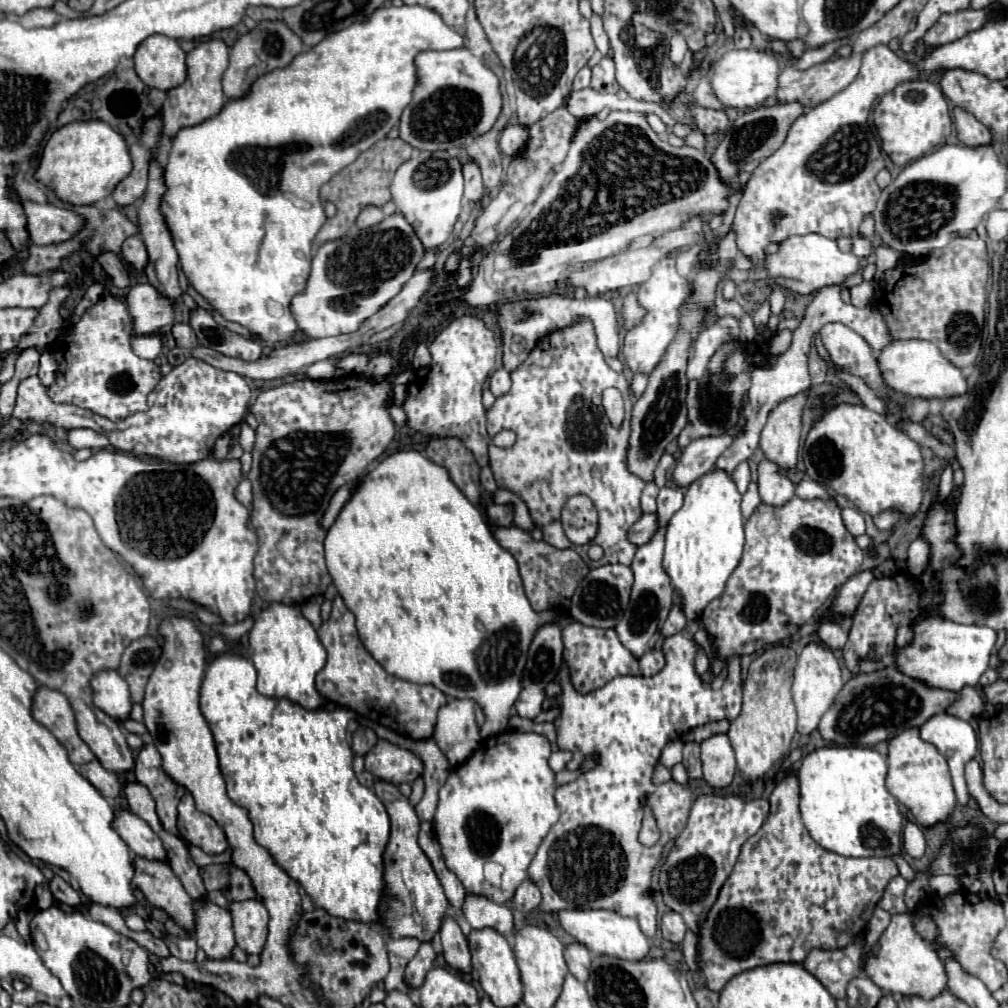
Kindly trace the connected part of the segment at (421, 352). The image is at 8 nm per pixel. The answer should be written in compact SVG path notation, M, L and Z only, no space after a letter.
M421 341L415 347L412 364L415 368L426 367L431 363L431 355L426 342Z

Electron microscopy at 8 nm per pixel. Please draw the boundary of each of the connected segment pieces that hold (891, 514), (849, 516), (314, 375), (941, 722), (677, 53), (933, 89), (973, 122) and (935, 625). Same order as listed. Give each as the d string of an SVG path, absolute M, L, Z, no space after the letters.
M886 509L884 513L874 517L874 523L878 529L894 529L900 521L902 521L902 517L900 517L898 509Z
M844 509L844 523L852 535L864 535L864 517L856 509Z
M324 359L324 361L316 361L312 365L308 365L306 369L306 375L310 379L320 379L320 381L330 381L334 377L338 369L338 359Z
M938 713L920 727L920 737L936 745L938 751L948 759L956 797L964 805L968 801L964 765L978 753L976 731L968 721L952 717L950 713Z
M676 33L674 37L672 37L672 41L670 41L670 59L678 65L682 59L684 59L684 55L686 55L686 51L688 51L688 47L686 47L686 41L684 41L684 37L680 35L680 33Z
M926 79L904 81L890 93L884 93L874 107L874 125L882 139L882 149L896 165L908 165L910 161L936 151L952 133L948 101L936 83Z
M954 107L952 111L952 117L954 117L954 127L956 127L956 133L958 133L958 139L964 143L964 145L986 145L986 143L992 143L992 133L988 131L986 125L982 125L972 113L968 113L966 109L960 109L960 107Z
M924 617L912 625L914 643L896 649L896 665L908 677L916 677L938 689L960 691L962 687L978 685L978 679L988 669L990 653L996 645L996 631L982 625L958 625L942 617Z

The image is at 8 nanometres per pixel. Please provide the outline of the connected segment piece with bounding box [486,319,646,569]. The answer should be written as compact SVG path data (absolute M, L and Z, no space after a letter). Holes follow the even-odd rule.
M580 319L578 323L572 323L564 329L556 329L552 333L544 335L536 343L536 347L530 351L526 361L520 363L518 369L514 369L510 373L512 389L504 397L496 399L496 403L486 411L486 419L488 419L488 433L492 437L502 429L512 429L516 433L516 443L510 449L500 449L500 447L490 445L490 467L492 467L498 487L516 491L516 495L528 505L530 517L536 523L536 527L542 529L546 543L550 543L556 549L574 549L586 561L586 565L590 569L606 565L606 563L630 565L632 557L636 553L636 545L632 545L628 541L628 529L642 517L640 493L646 487L646 483L640 477L632 475L626 469L626 449L628 449L630 413L632 413L630 385L628 385L628 381L624 381L624 389L622 389L622 397L626 403L626 419L622 423L622 429L614 429L608 423L604 409L592 401L594 395L590 391L596 387L594 385L590 387L586 381L582 381L582 375L578 375L578 373L582 373L582 369L576 369L576 365L578 365L576 351L580 351L580 349L576 349L578 341L592 339L592 337L588 337L588 333L580 333L580 325L584 325L584 321L588 321L588 319ZM578 493L588 495L596 503L596 509L600 515L600 529L598 529L596 539L592 541L604 549L604 557L600 561L592 561L588 557L590 545L574 545L566 539L566 535L562 531L560 509L568 497L578 495Z

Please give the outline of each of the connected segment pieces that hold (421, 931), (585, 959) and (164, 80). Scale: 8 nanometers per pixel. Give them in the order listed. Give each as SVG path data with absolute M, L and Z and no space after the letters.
M376 781L374 793L384 803L386 813L390 817L390 839L384 849L384 889L378 905L376 925L382 927L392 939L412 937L422 943L432 941L442 925L442 919L446 917L446 909L450 903L444 895L444 889L428 857L418 847L420 819L416 817L414 807L398 791L396 785L386 781Z
M570 943L566 945L564 949L564 959L566 959L566 965L568 965L568 971L582 983L588 981L588 975L590 975L590 963L592 963L592 957L590 957L590 951L580 945L580 943Z
M152 35L136 49L134 69L148 87L170 91L186 79L186 53L174 39Z

